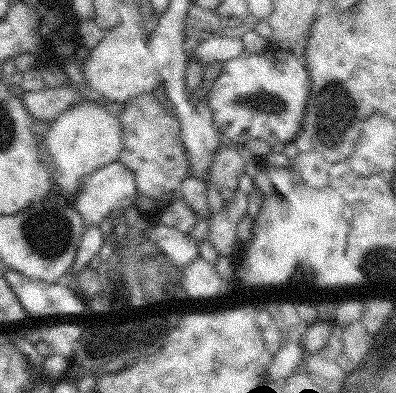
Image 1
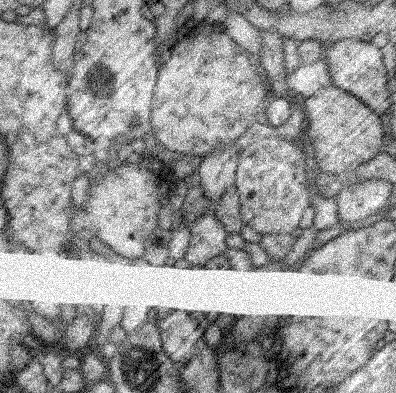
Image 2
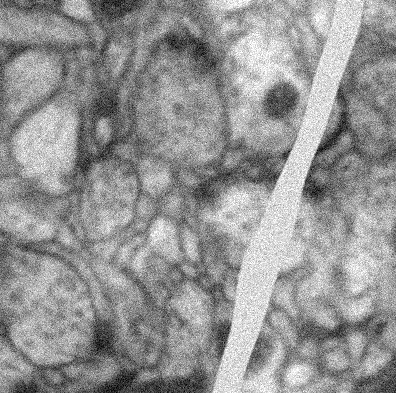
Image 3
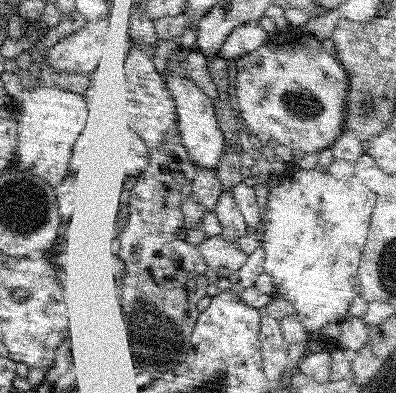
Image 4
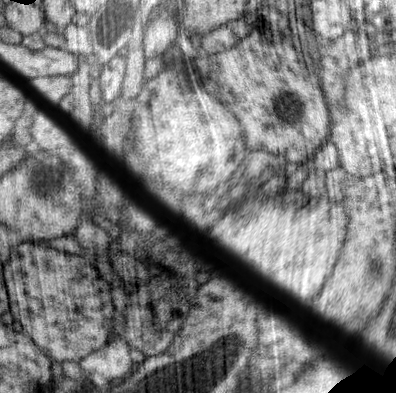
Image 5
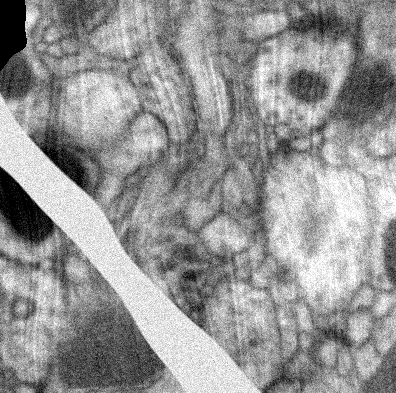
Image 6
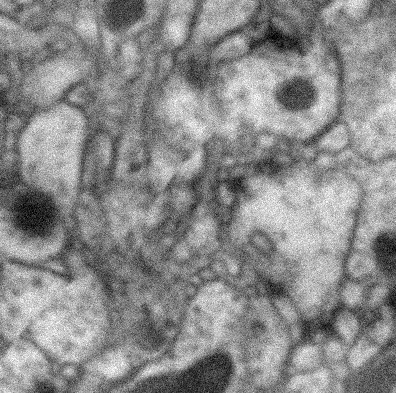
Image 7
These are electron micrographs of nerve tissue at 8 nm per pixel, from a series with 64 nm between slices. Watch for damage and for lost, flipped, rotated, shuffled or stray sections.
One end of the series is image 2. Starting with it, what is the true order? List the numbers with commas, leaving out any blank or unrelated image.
2, 3, 5, 7, 4, 6, 1

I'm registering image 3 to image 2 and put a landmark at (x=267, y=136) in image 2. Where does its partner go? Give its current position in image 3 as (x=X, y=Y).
(x=115, y=155)

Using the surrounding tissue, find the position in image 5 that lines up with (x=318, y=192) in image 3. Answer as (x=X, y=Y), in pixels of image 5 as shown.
(x=308, y=204)

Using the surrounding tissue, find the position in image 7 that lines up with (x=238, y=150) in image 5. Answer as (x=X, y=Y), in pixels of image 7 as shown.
(x=244, y=132)

